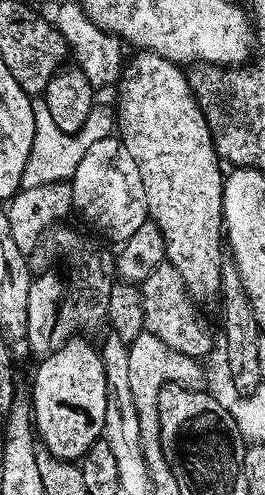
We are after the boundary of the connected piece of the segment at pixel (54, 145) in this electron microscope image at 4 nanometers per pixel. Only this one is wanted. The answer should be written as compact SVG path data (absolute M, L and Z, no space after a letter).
M41 96L32 101L35 128L33 146L30 147L29 162L25 162L25 169L21 174L21 188L29 189L49 183L68 181L87 150L92 145L114 135L117 128L117 112L111 105L105 106L103 102L96 103L91 108L88 118L83 126L76 132L65 132L53 121L53 114Z

